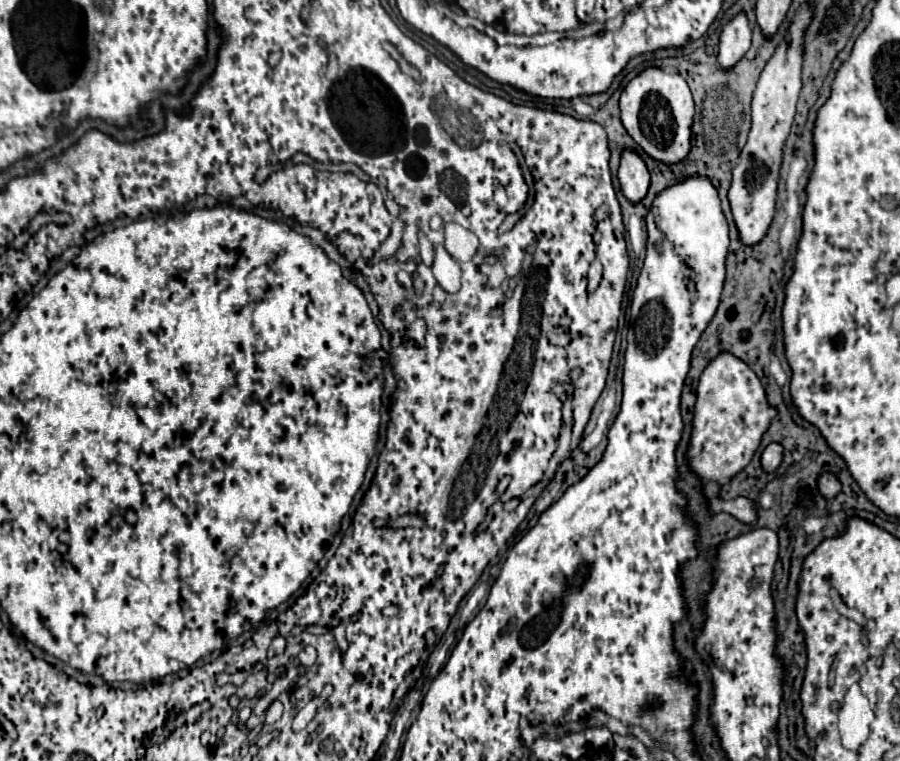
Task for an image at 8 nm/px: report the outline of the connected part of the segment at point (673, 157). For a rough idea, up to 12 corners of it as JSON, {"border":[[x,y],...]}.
{"border":[[648,67],[620,97],[648,157],[690,153],[694,101],[680,75]]}

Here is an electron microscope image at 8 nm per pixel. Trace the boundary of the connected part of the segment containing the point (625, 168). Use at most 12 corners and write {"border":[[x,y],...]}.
{"border":[[634,151],[620,159],[620,187],[640,203],[650,187],[644,161]]}

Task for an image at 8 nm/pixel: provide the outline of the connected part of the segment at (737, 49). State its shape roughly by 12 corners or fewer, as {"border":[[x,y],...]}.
{"border":[[746,15],[720,35],[718,65],[730,71],[750,49]]}

